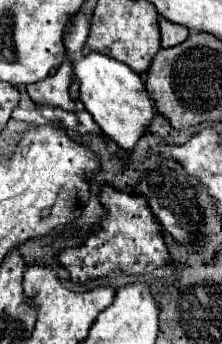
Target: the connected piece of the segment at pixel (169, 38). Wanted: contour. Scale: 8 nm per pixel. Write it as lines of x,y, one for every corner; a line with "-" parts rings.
166,19
160,21
160,31
162,31
162,47
174,47
190,35
190,31
186,27
166,21

